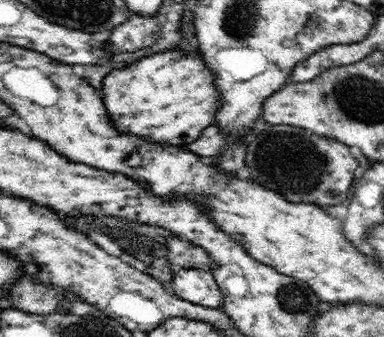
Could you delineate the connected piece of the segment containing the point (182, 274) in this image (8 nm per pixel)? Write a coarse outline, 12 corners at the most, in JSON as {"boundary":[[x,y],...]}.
{"boundary":[[174,268],[178,297],[222,309],[222,292],[210,269]]}

